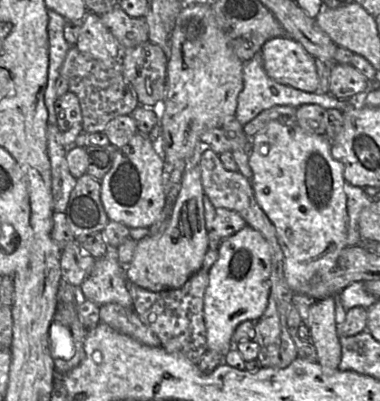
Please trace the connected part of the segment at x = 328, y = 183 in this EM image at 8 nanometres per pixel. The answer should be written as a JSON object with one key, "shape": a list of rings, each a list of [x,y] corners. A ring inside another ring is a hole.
{"shape":[[[269,122],[252,137],[249,164],[253,172],[251,184],[255,199],[274,225],[284,256],[283,270],[294,294],[301,294],[301,285],[314,275],[332,270],[341,251],[347,247],[348,213],[342,165],[331,154],[331,141],[325,135],[305,131],[297,123],[286,125]]]}

